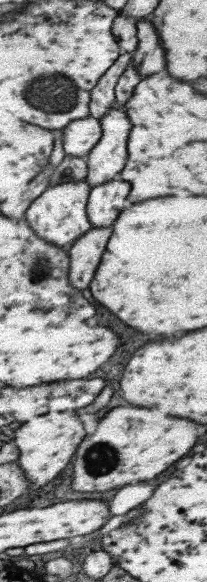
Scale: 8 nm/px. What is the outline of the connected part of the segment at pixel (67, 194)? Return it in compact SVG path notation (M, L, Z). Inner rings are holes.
M85 179L48 186L26 209L25 218L41 238L55 246L70 249L75 239L94 227L87 212L87 199L90 192L91 187Z

